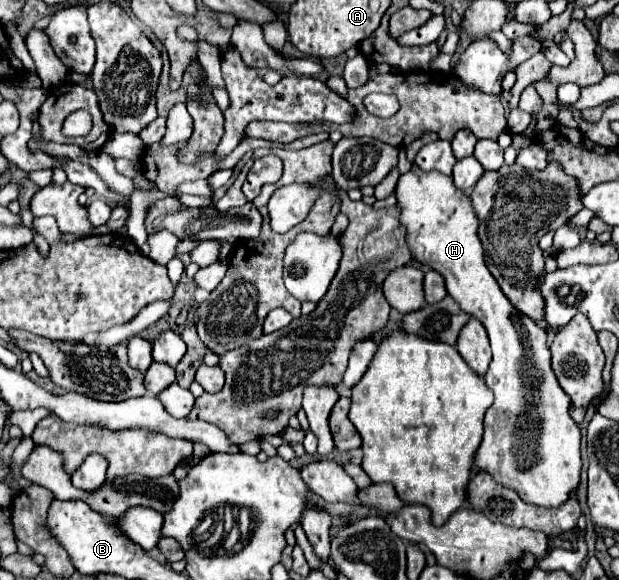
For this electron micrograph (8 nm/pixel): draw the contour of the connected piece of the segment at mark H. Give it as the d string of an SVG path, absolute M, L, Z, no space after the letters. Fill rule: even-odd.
M413 165L411 171L399 177L397 187L395 187L395 197L397 197L397 207L401 213L401 223L407 229L407 245L409 245L409 251L413 253L413 259L443 275L447 293L459 303L459 307L465 313L473 315L485 325L487 335L491 339L493 361L489 365L489 371L485 373L485 383L495 393L495 403L485 413L485 421L483 421L485 433L483 433L481 447L477 449L477 455L475 455L475 469L489 471L493 479L497 479L497 483L509 489L515 489L521 495L521 499L525 499L527 503L541 505L541 507L557 507L565 503L569 493L575 491L579 485L581 433L579 433L577 423L571 419L569 414L570 398L565 391L561 391L549 367L547 333L539 329L533 319L529 319L527 315L521 315L521 311L511 305L511 301L505 297L495 277L489 273L485 265L483 247L477 235L479 221L471 207L471 199L467 193L457 191L451 177L441 175L439 171L423 171L417 165ZM527 369L533 371L531 379L527 377ZM523 419L537 421L537 429L533 429L533 445L531 445L533 457L527 457L527 451L523 449L523 441L517 435L517 431L521 429L519 421Z

